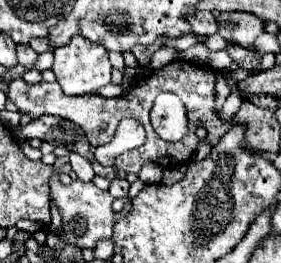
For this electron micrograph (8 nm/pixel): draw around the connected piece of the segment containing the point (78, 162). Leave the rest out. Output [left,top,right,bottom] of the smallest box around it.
[69,153,95,181]

